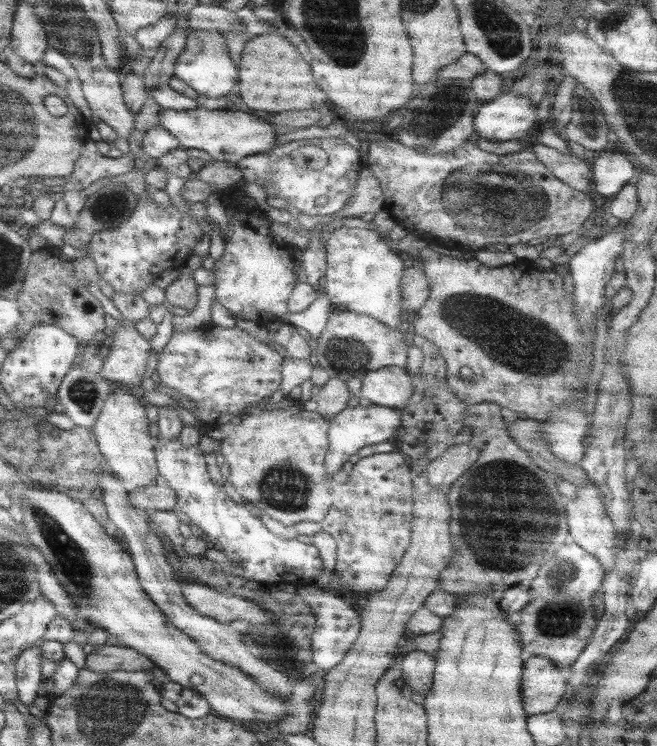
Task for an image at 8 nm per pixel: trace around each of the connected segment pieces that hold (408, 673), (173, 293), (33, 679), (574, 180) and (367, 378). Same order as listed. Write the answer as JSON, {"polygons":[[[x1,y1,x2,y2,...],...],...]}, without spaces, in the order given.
{"polygons":[[[414,650,402,652,401,678,413,692,426,696,433,684,435,657,426,652]],[[192,254,192,256,184,262,184,266,180,268,182,273,178,279,165,288,165,299,173,308,180,307,190,312,196,307,198,286,193,279,193,272,197,268,202,267,204,257,205,256,202,255]],[[35,647,24,650,14,662,18,699,25,706,32,704,33,700,37,698,40,683,45,681,41,674,41,664,42,651,40,651,40,648]],[[536,142,533,146,536,159,564,184,584,193,590,193,592,172,590,163,571,153,560,153,554,148]],[[382,367,365,373,361,381,361,398,381,407,401,410,401,404,408,401,414,391,406,367]]]}

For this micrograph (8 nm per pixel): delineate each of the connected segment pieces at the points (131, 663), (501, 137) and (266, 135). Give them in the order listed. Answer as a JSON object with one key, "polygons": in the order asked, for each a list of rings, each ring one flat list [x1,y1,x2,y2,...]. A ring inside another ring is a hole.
{"polygons":[[[108,645,88,654,84,662,84,669,98,673,152,671,154,667,154,662,150,658,142,656,136,650]],[[500,93,492,100,480,102,474,113,474,130,484,140,501,143,536,136,537,108,525,96]],[[168,83,157,86,151,95,163,108,159,112,159,126,169,130,179,140,181,148,204,150,212,159,230,163,238,163,246,156,267,153,275,148,277,132,262,118,240,110,194,110,198,108,198,102,178,94]]]}

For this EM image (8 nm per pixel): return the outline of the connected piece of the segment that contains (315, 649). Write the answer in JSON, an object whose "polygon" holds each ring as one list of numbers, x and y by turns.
{"polygon":[[300,582,297,584,297,593,303,603,310,605,315,616,316,627,311,637,312,664,316,664,320,670,328,672,344,659,359,636,360,616,358,616,358,612,354,612,348,606,351,602,340,600,340,596,336,598,336,594,332,590,324,590,314,587,312,583]]}

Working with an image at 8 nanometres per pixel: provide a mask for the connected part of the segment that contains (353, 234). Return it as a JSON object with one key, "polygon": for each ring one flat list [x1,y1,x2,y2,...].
{"polygon":[[342,226,332,232,325,244,327,267,324,273,326,282,320,288,332,304,342,304,346,311,358,315,370,316,385,324,388,328,402,327,402,292,400,281,404,272,404,263,400,259,401,251,390,240,382,237,376,230,361,230,360,228,347,228]]}

